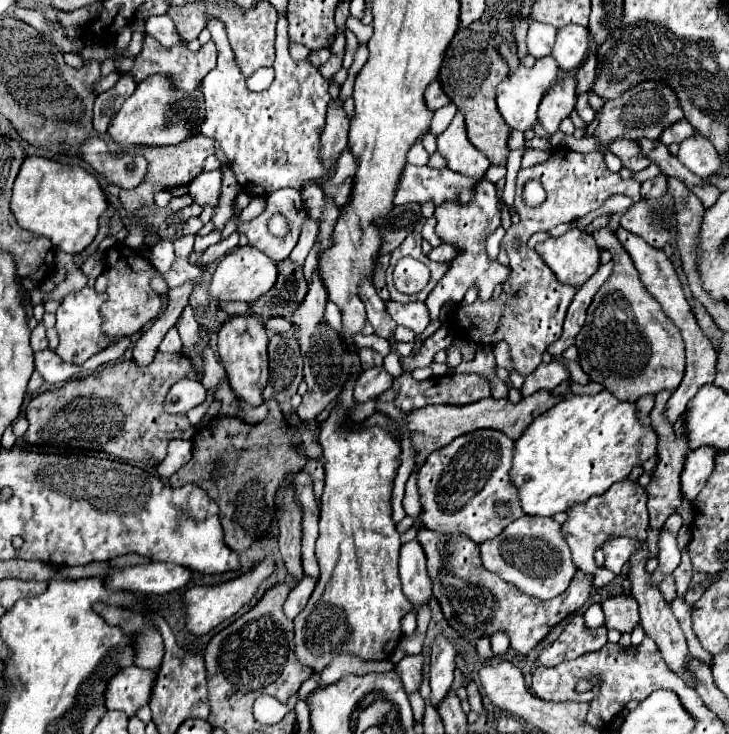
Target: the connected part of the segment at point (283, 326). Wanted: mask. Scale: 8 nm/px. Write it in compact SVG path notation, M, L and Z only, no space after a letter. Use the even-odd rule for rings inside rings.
M270 317L266 321L266 327L272 329L272 331L276 331L276 333L286 333L288 329L292 329L292 323L286 321L284 317Z

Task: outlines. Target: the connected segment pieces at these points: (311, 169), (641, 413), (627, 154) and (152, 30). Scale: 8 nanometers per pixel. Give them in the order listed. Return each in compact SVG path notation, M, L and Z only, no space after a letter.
M280 15L276 27L276 79L270 89L260 93L246 87L246 77L228 43L226 25L216 17L208 17L206 27L210 29L212 41L218 49L218 65L202 83L208 111L202 135L220 145L242 191L256 197L268 197L278 189L302 189L308 181L316 181L324 195L330 195L338 207L346 205L346 197L350 195L350 177L354 177L354 157L346 149L338 155L338 161L332 167L326 167L320 159L320 137L326 125L326 105L330 101L328 81L308 57L302 61L290 57L286 17Z
M644 395L644 397L640 397L640 399L636 401L638 417L643 419L649 416L650 411L652 411L652 407L654 407L654 395Z
M628 139L612 141L610 151L619 157L623 166L633 173L639 172L651 164L651 161L642 155L638 145L634 141L628 141Z
M158 15L158 17L148 17L146 19L146 33L152 35L162 47L172 47L182 43L172 19L168 15Z

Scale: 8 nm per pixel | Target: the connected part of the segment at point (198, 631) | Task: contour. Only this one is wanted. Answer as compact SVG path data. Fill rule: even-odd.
M268 557L252 573L246 573L246 575L242 575L238 579L232 579L228 583L222 583L222 585L216 585L216 587L192 587L192 589L188 589L184 593L184 601L186 601L186 607L188 607L186 627L194 635L204 635L210 629L214 629L216 625L220 625L224 619L228 619L234 613L238 613L252 599L252 595L256 593L258 585L272 573L272 567L274 567L274 559Z

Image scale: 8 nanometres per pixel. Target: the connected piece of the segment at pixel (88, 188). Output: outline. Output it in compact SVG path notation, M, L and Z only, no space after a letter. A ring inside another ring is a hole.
M32 155L26 157L20 167L10 209L18 225L48 237L58 251L76 255L86 249L98 235L100 217L108 209L108 201L98 177L84 167Z

